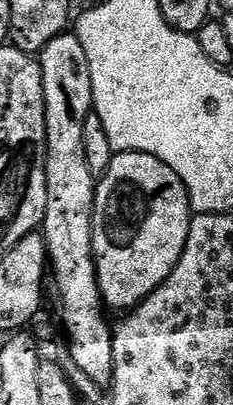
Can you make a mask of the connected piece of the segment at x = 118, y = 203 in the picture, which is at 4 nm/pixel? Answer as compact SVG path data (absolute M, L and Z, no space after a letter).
M116 152L110 160L110 168L96 183L96 199L92 205L92 254L96 257L96 275L100 285L100 297L109 311L131 311L150 292L154 292L174 272L190 232L194 211L186 184L162 160L146 152Z

